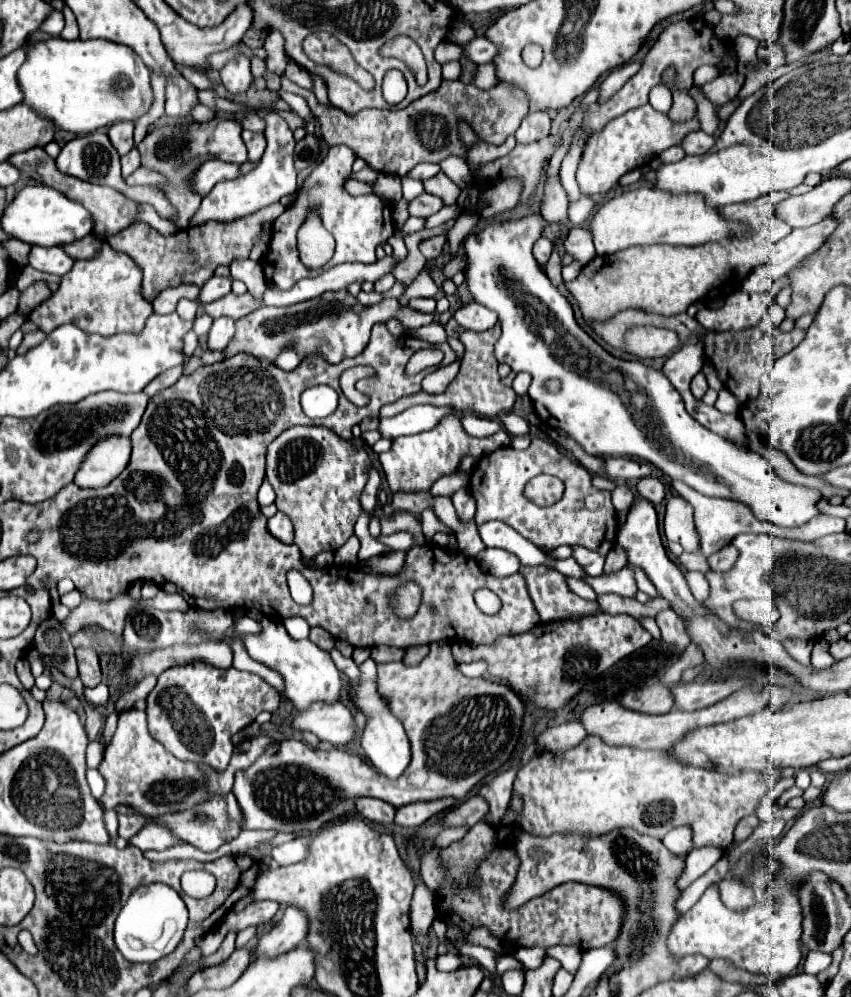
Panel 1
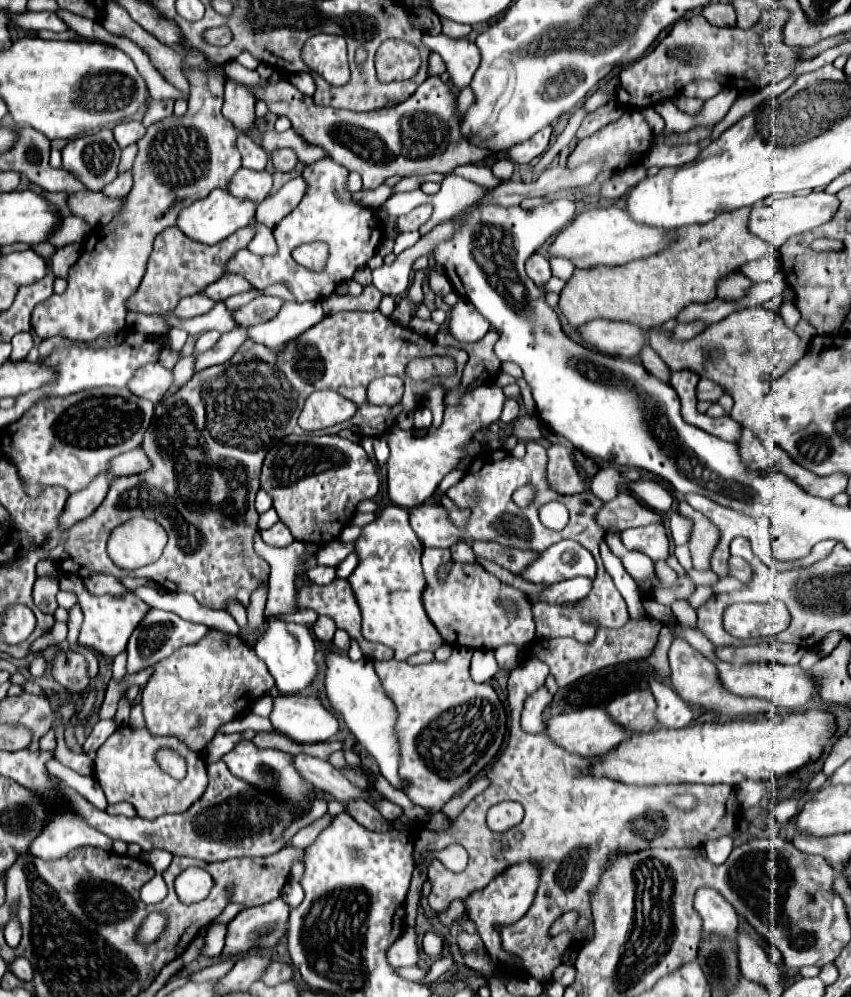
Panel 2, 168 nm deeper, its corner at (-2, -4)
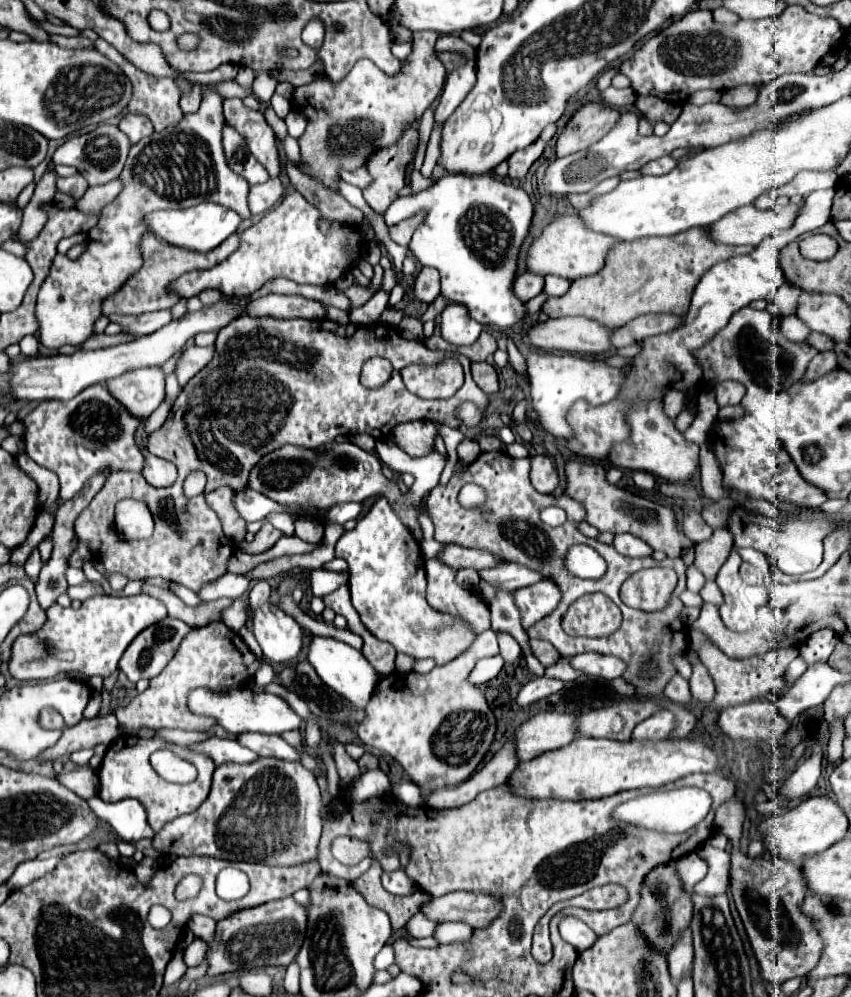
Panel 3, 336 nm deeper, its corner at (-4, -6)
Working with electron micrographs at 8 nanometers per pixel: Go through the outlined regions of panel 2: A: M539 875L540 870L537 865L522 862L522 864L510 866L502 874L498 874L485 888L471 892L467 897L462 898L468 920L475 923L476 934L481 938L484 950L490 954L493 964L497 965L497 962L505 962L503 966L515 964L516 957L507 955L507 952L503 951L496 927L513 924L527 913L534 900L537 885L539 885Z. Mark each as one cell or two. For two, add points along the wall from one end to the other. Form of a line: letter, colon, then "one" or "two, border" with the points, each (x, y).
A: one

